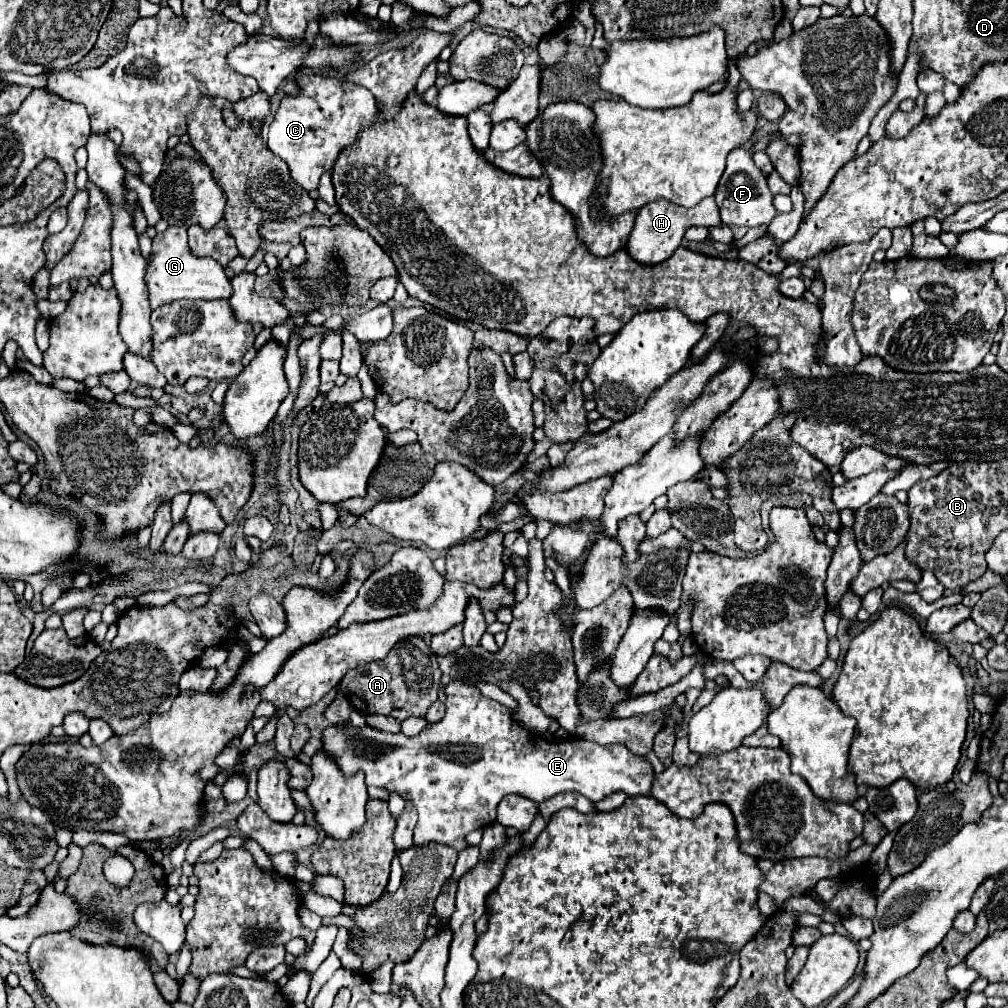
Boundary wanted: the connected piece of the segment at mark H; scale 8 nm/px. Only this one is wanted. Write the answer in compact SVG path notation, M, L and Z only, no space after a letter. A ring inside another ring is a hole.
M707 197L693 209L685 209L681 205L673 205L669 201L653 201L649 205L643 205L635 217L633 231L627 241L627 251L629 255L639 261L639 263L661 263L673 255L673 251L681 245L681 239L685 231L693 225L705 225L705 227L717 227L721 225L719 209L713 197Z

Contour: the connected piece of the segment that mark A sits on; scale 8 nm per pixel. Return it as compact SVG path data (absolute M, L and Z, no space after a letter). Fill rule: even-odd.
M409 637L399 641L383 661L349 669L339 683L339 691L363 715L381 713L403 721L411 715L425 717L429 705L437 699L439 679L441 671L431 647L421 637Z

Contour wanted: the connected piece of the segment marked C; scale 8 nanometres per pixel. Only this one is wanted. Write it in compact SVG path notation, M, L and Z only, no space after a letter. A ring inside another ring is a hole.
M301 73L295 75L295 81L301 93L297 97L283 97L269 127L269 149L289 165L293 179L311 191L317 189L319 177L335 165L339 153L355 143L359 131L377 121L379 109L373 95L361 89L361 85Z

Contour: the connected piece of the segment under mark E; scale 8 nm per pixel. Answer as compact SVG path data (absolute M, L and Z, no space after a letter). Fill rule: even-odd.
M451 681L445 687L447 693L447 713L441 721L427 725L419 735L407 737L405 733L385 733L369 725L333 725L323 731L321 751L333 757L341 773L355 775L357 771L365 773L365 785L383 787L389 793L397 793L405 803L413 805L419 819L415 825L413 841L423 845L429 841L445 843L457 851L465 849L465 835L491 825L497 817L497 805L505 795L519 793L537 803L543 803L559 793L575 791L585 795L589 801L597 803L603 797L623 791L629 797L647 795L653 781L653 769L643 759L633 755L625 745L597 745L579 737L569 737L565 741L547 741L537 733L523 729L513 721L513 711L501 703L487 699L473 683Z

